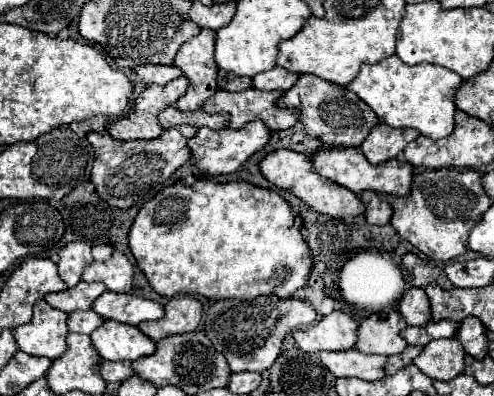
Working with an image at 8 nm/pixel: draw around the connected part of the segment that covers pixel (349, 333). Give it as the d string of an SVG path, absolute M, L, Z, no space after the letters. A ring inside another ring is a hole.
M334 310L324 316L318 324L308 326L304 330L296 330L292 336L300 350L304 352L320 352L320 350L350 350L356 344L356 320L342 312Z

